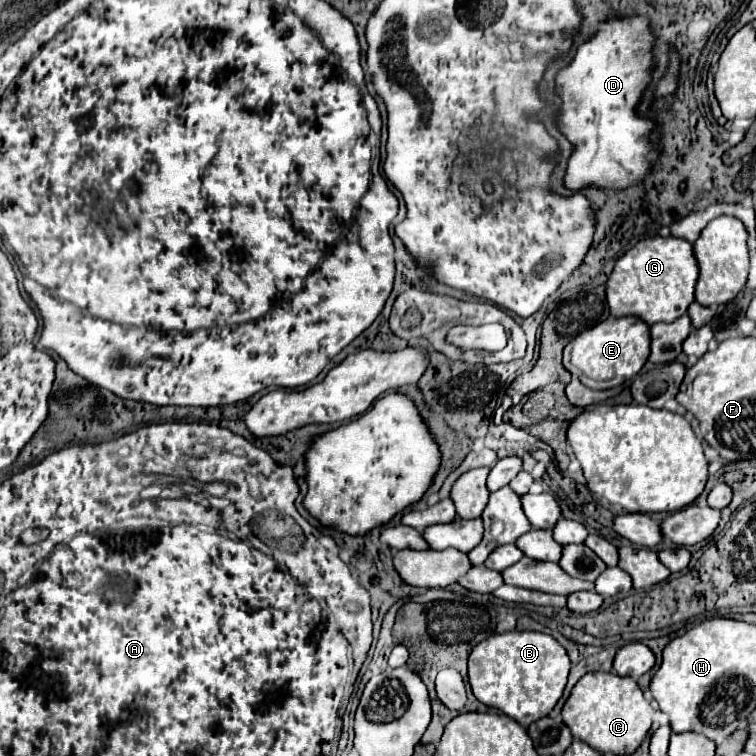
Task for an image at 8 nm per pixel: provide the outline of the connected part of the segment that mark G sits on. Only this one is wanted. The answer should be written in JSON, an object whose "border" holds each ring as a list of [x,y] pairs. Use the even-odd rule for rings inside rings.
{"border":[[[646,238],[622,254],[606,282],[606,302],[610,316],[636,316],[648,326],[656,322],[674,322],[694,302],[694,286],[698,280],[698,262],[692,244],[682,238]]]}

